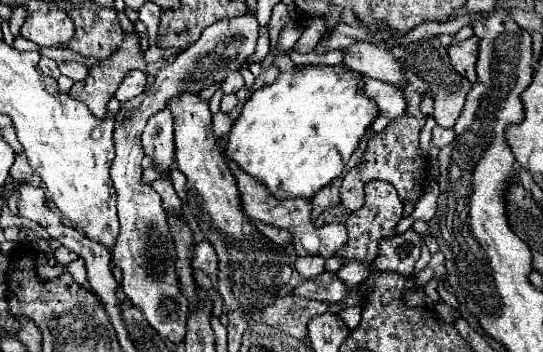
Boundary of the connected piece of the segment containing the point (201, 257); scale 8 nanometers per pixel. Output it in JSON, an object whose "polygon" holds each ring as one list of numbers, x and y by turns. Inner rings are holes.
{"polygon":[[202,241,202,243,196,245,192,267,198,269,198,271,204,271,206,275,218,273,218,257,216,257,216,253,214,253,214,249,208,241]]}

